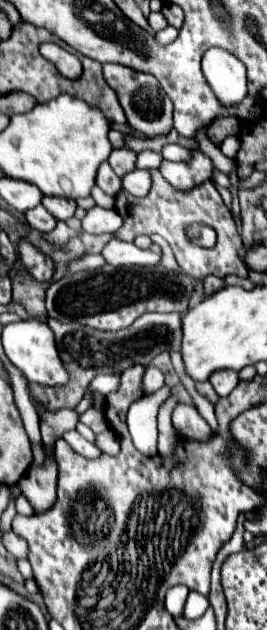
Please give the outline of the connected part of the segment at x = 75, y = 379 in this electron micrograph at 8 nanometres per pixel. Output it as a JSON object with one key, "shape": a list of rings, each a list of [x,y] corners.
{"shape":[[[68,373],[68,375],[70,379],[66,385],[48,387],[48,385],[32,383],[30,389],[34,397],[48,409],[60,409],[60,407],[72,409],[82,401],[88,383],[94,379],[94,373]]]}

